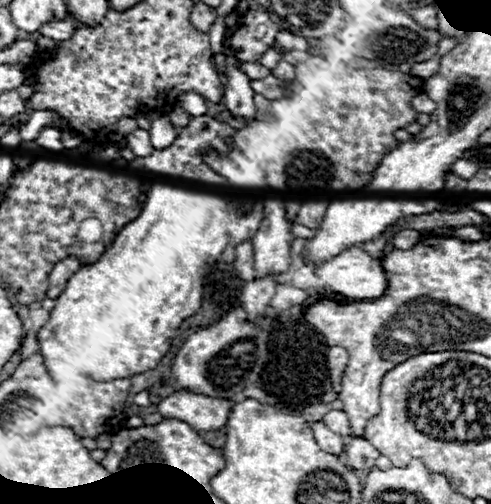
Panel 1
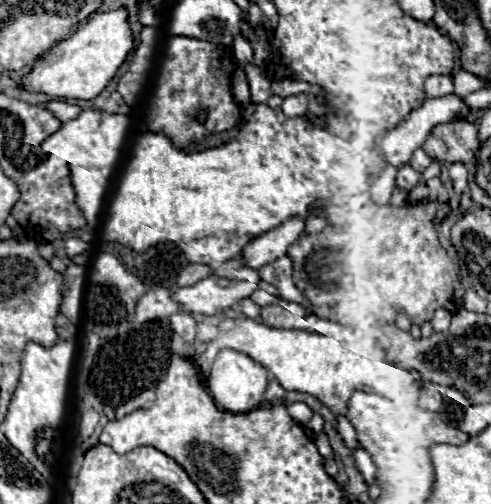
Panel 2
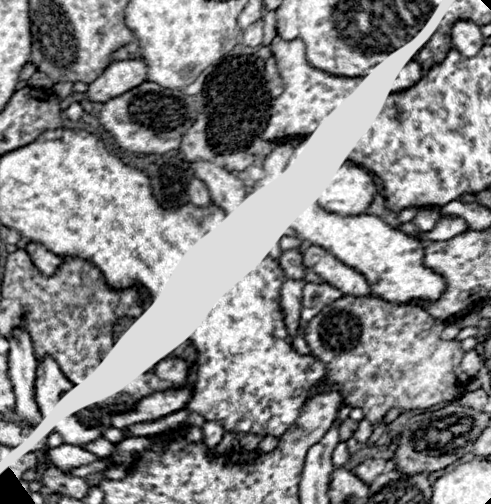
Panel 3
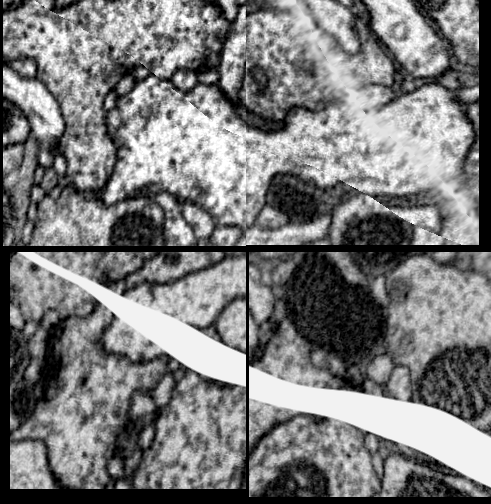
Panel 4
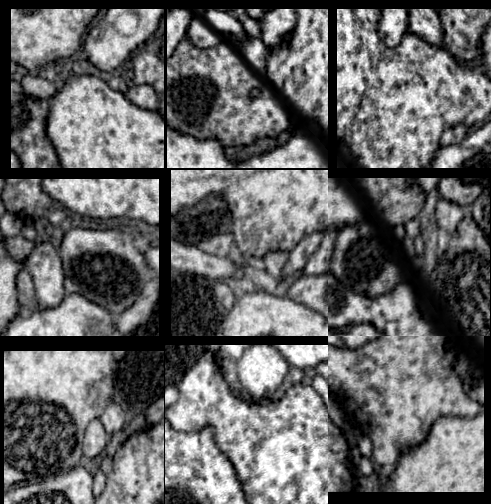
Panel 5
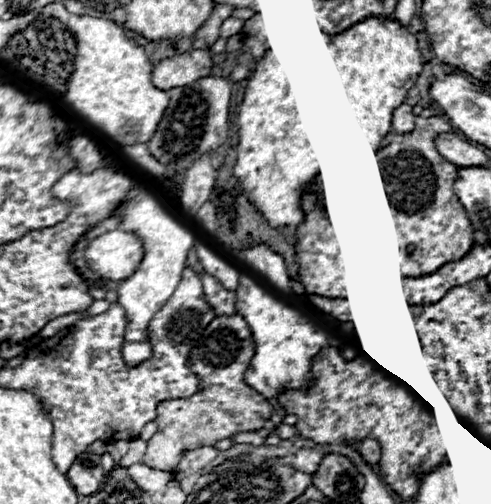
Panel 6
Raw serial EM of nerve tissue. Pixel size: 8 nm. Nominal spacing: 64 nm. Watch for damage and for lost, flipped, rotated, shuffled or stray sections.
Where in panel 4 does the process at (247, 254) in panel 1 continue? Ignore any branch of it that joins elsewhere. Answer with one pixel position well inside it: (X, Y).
(270, 218)

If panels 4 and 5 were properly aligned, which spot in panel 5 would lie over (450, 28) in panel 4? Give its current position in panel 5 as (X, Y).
(77, 19)

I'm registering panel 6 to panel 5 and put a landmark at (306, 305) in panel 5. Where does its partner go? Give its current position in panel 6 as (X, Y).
(177, 290)

